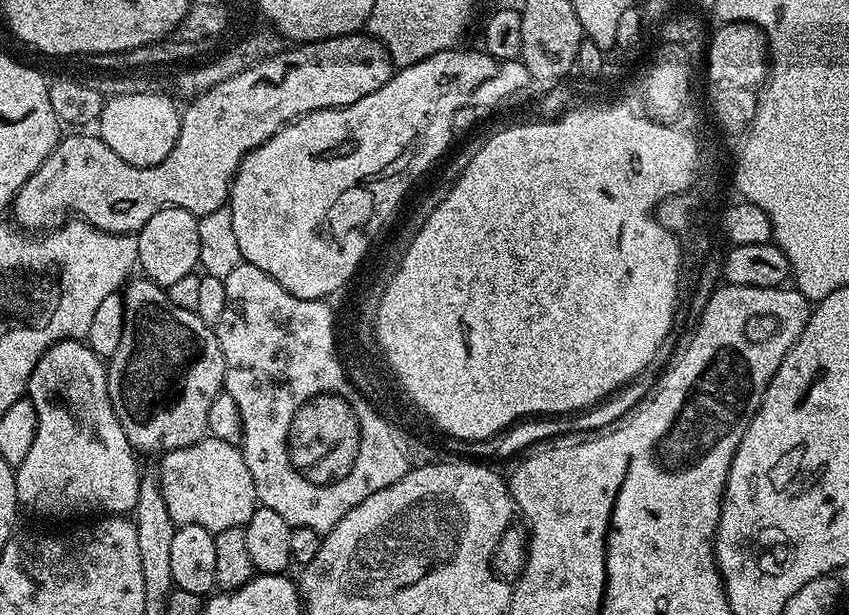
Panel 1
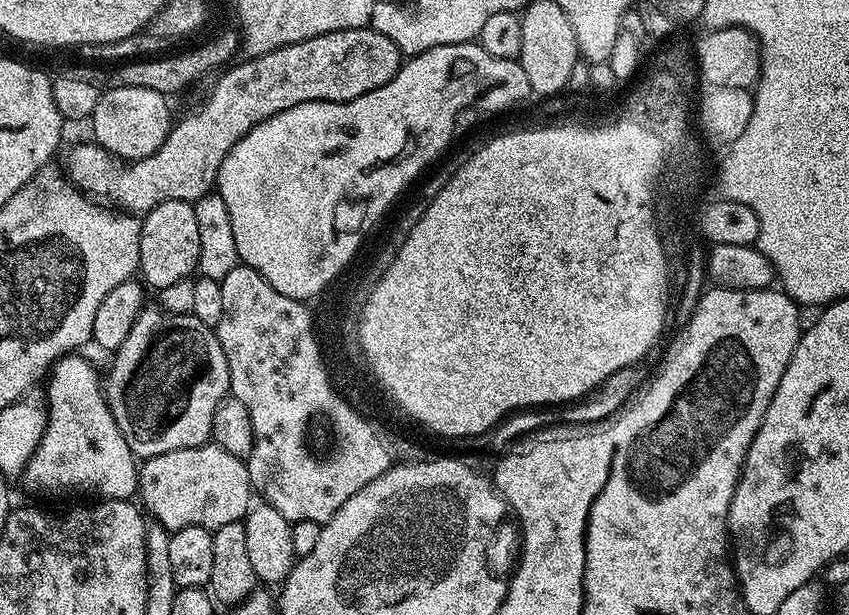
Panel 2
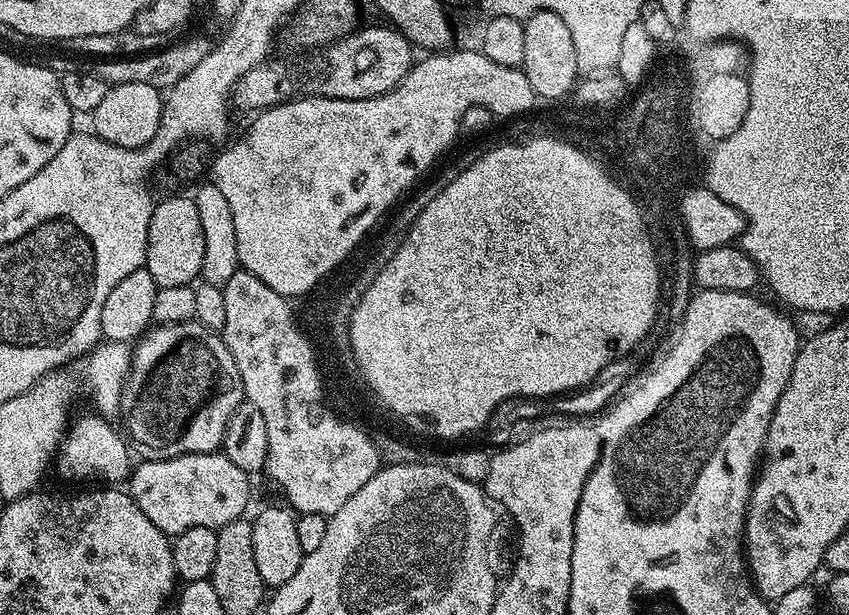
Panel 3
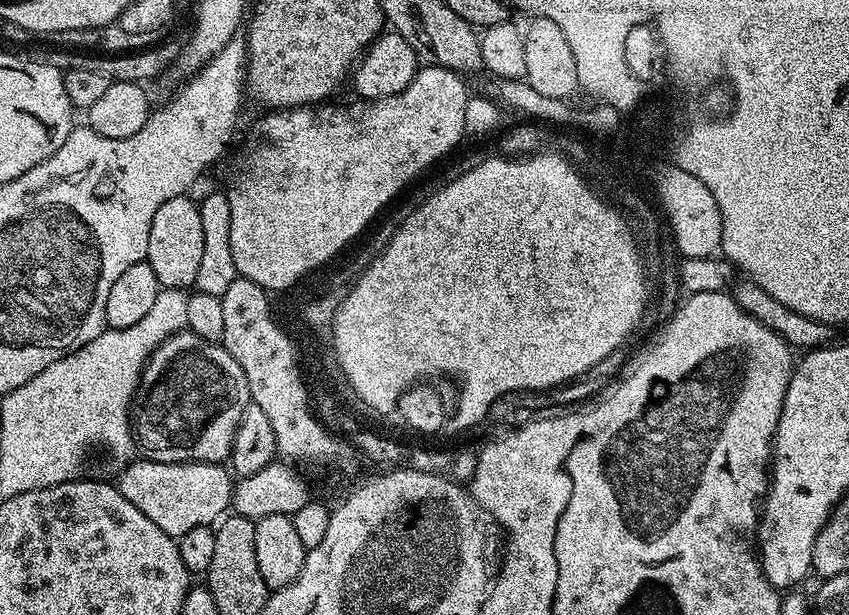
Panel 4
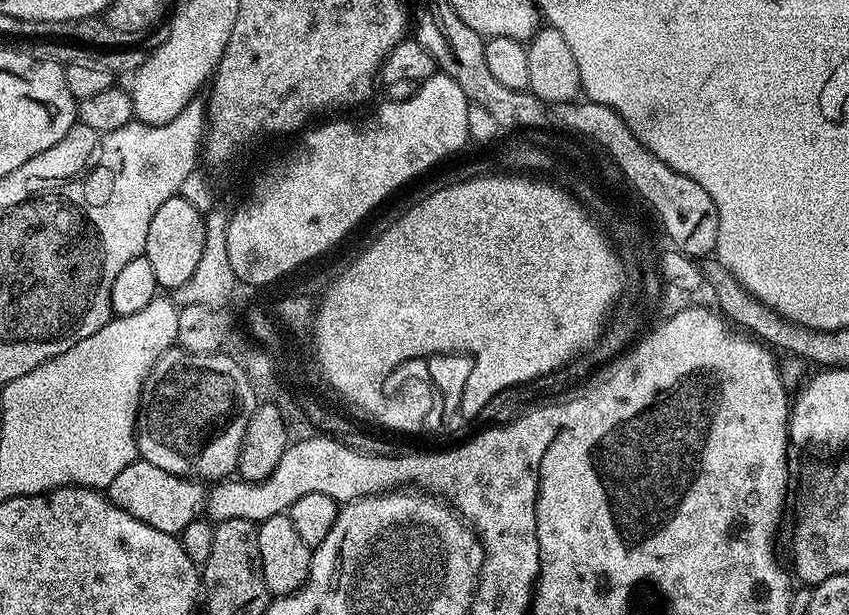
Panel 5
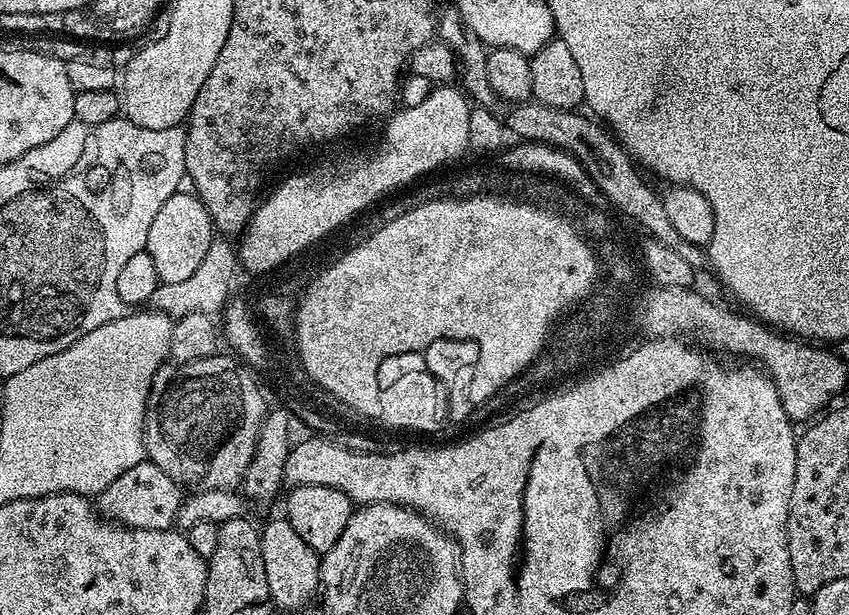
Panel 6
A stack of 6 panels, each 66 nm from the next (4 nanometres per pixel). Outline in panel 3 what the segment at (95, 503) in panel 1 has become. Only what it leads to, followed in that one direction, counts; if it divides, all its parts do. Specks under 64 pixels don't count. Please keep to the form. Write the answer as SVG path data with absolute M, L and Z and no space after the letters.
M100 414L92 416L80 416L69 423L61 441L60 447L56 449L54 457L54 472L64 480L108 480L104 482L124 482L130 475L130 463L128 464L128 452L130 456L130 444L119 431L115 432L107 424L105 417Z

